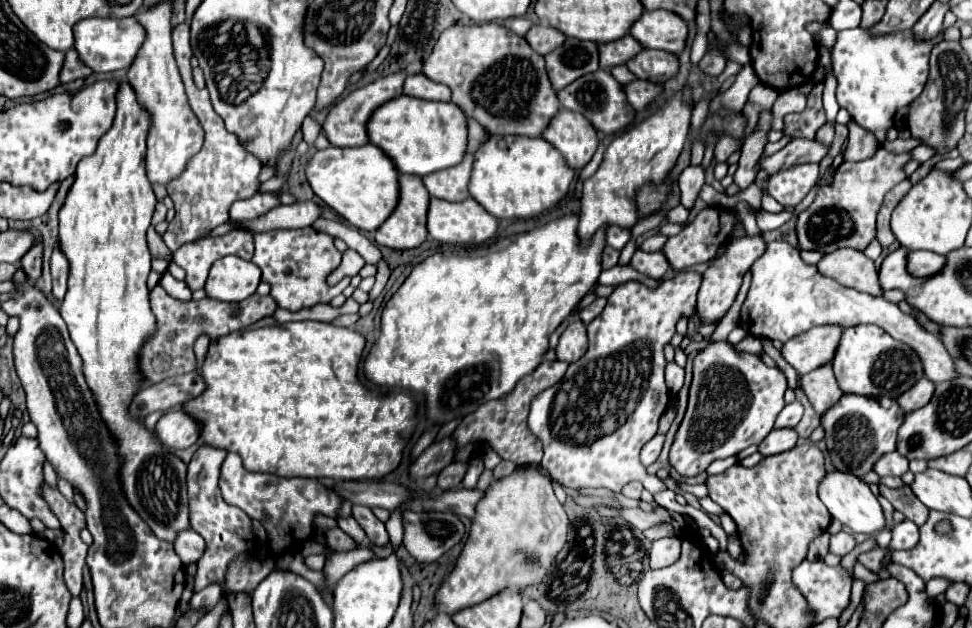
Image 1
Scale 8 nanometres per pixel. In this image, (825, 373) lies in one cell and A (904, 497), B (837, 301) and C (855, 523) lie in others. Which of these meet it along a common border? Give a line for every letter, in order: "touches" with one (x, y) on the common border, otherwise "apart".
A: apart
B: apart
C: apart

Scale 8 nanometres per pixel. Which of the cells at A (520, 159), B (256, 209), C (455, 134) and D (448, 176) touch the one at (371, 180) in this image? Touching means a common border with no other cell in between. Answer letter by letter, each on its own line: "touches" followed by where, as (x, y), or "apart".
A: apart
B: apart
C: touches (386, 156)
D: apart

